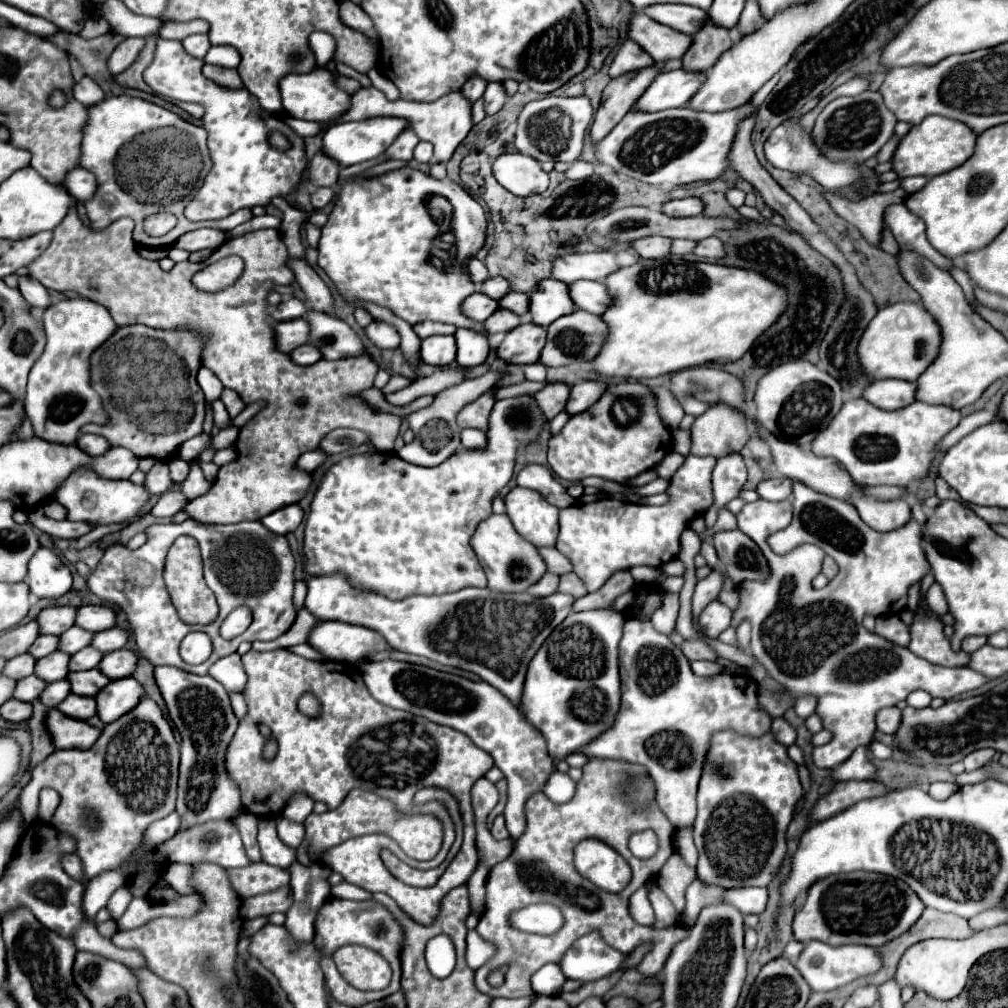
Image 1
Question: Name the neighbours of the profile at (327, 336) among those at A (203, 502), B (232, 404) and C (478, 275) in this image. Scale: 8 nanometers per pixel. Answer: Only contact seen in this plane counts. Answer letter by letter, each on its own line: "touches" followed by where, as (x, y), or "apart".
A: touches (347, 357)
B: apart
C: apart

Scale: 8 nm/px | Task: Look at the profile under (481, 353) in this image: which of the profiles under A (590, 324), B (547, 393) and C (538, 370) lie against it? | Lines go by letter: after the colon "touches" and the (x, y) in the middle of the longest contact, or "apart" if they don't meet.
A: apart
B: apart
C: apart

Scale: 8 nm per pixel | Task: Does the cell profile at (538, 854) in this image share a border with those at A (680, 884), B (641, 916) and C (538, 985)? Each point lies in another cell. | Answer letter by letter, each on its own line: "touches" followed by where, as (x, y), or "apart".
A: touches (664, 864)
B: touches (630, 911)
C: touches (536, 971)

